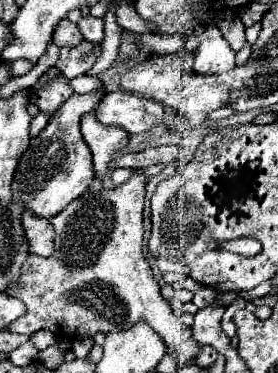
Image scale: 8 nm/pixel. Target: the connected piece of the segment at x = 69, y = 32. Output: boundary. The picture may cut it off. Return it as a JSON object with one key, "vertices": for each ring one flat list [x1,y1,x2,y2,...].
{"vertices":[[63,18,59,20,59,26,55,26,55,34,53,34,53,42,61,48,61,46,77,46,83,40,81,30,77,24,73,24,71,20]]}

